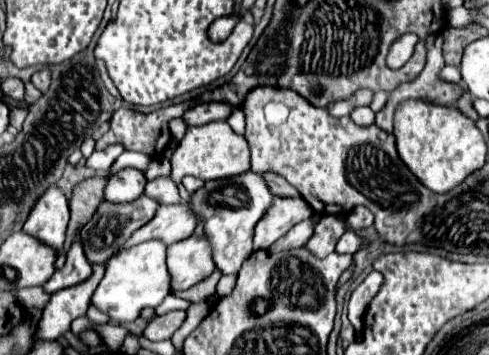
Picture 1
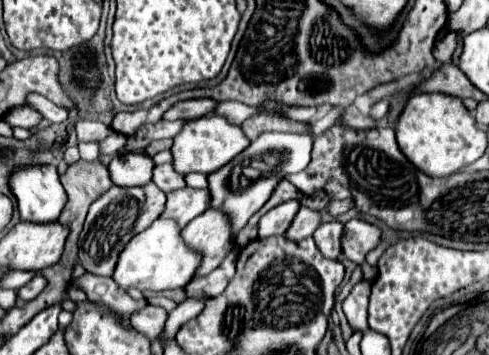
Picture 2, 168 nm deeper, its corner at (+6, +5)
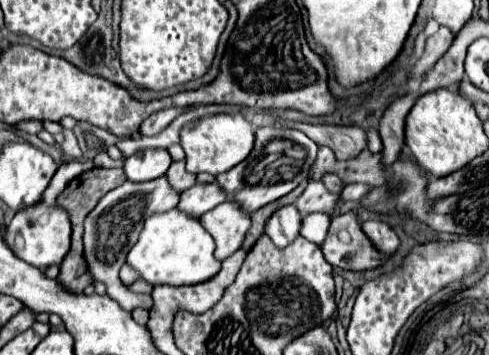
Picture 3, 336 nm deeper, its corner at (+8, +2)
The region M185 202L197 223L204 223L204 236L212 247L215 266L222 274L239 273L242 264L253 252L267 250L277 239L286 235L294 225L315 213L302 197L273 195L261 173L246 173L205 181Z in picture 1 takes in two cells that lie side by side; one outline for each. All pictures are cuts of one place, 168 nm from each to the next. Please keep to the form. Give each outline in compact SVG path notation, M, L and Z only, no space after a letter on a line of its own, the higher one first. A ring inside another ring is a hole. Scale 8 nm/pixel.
M248 170L246 173L205 181L194 192L189 192L190 201L185 202L188 212L197 223L204 223L204 236L212 247L215 266L222 274L239 273L242 264L253 253L253 229L256 222L269 210L273 193L261 173Z
M272 196L269 210L253 229L253 252L267 250L294 225L309 219L315 212L302 197Z

